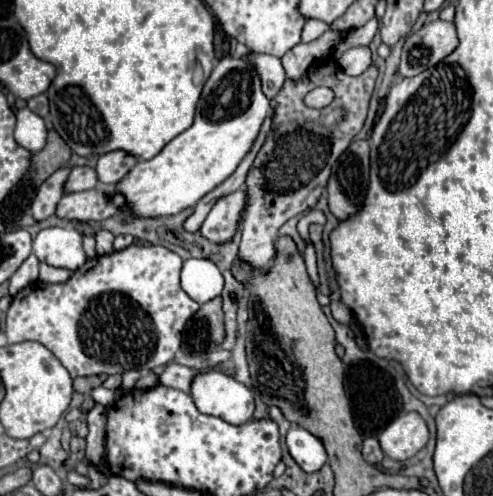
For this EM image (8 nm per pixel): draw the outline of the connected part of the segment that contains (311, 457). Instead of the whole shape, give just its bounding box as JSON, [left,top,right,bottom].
[286,426,326,474]

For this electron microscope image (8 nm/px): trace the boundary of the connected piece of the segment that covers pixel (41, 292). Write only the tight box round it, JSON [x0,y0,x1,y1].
[6,244,200,376]

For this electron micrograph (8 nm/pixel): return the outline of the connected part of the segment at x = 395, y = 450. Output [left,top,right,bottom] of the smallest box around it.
[378,412,428,460]

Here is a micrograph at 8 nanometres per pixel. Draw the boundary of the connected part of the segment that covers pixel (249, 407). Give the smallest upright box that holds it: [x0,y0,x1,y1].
[190,370,254,424]

